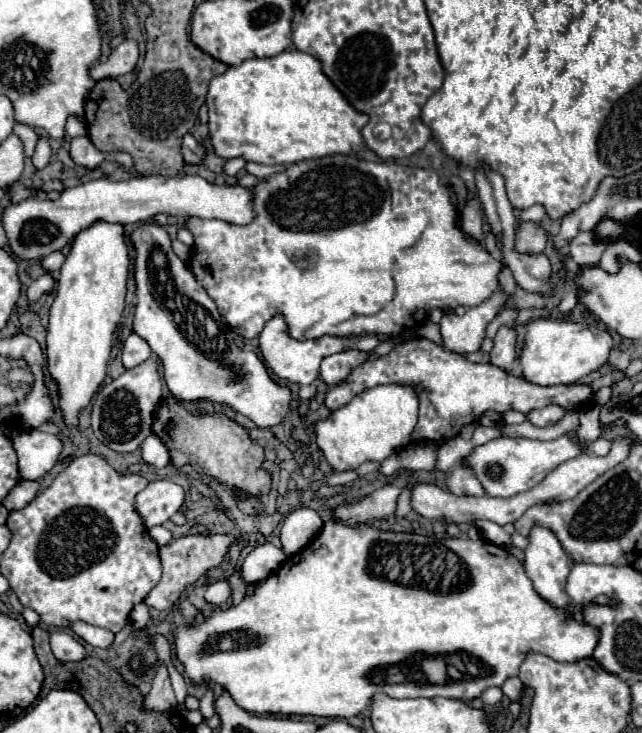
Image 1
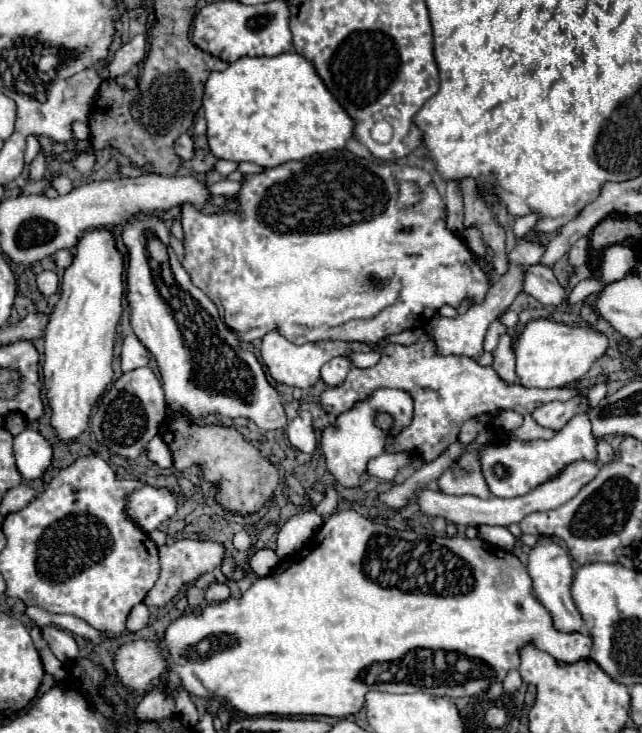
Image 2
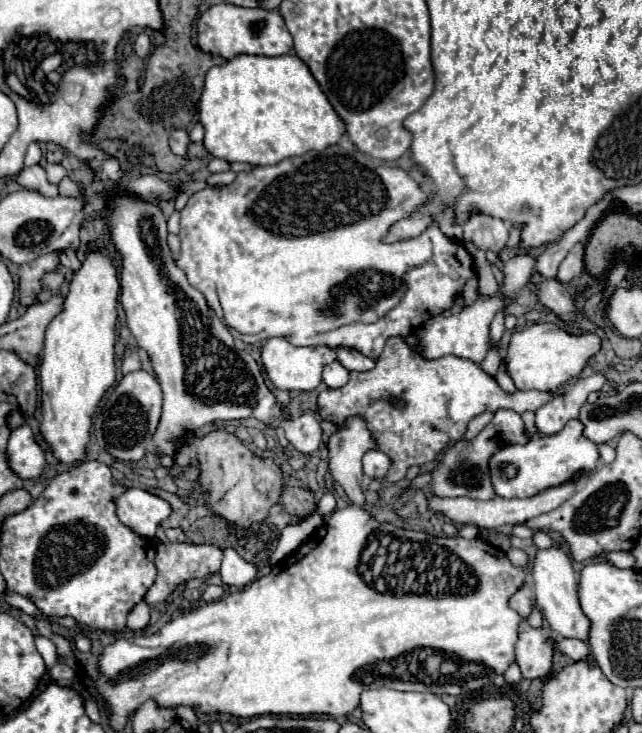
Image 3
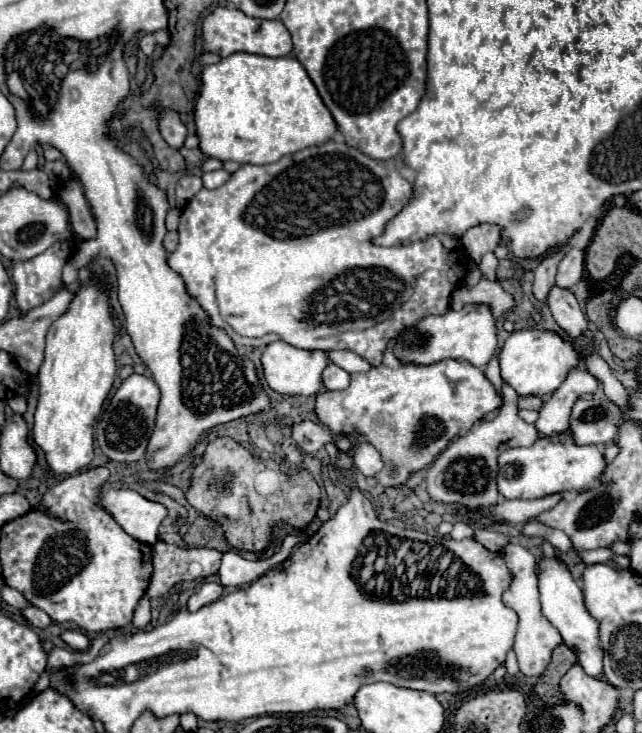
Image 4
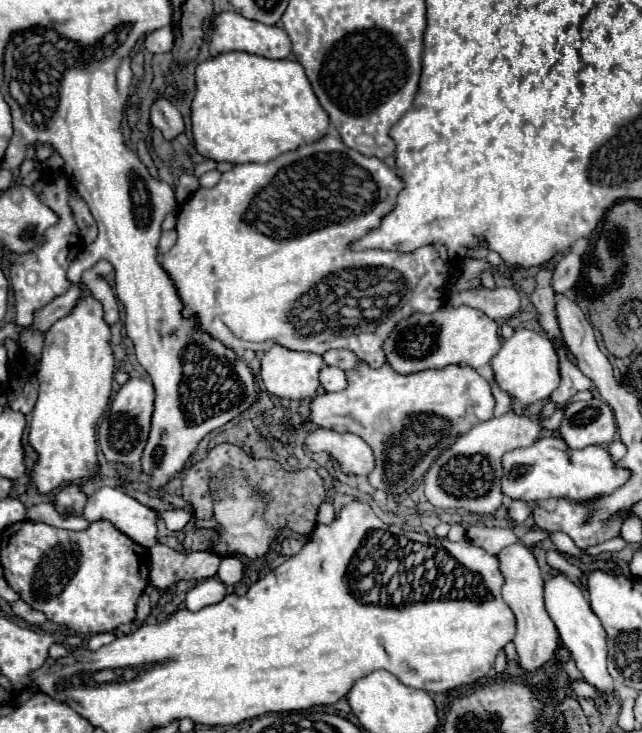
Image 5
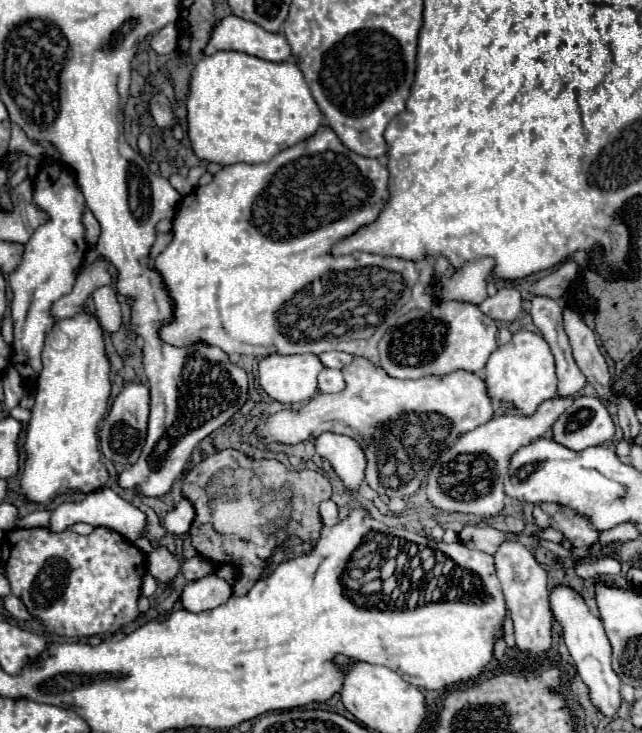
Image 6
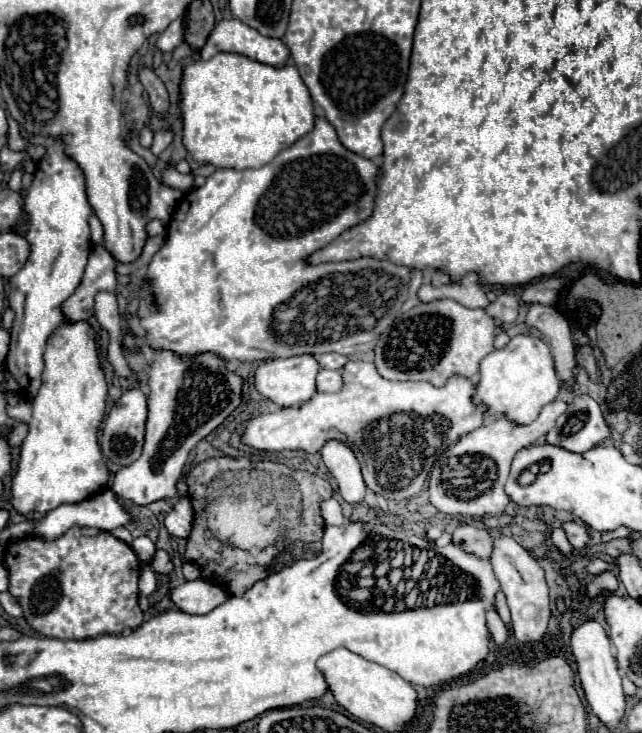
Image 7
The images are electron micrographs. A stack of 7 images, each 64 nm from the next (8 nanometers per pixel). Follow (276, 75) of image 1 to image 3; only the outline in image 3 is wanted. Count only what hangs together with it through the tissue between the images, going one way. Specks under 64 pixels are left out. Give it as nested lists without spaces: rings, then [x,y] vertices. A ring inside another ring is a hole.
[[[242,54],[228,60],[224,66],[210,68],[198,110],[200,122],[206,130],[206,150],[216,158],[224,158],[228,162],[248,162],[252,166],[272,166],[286,158],[302,156],[310,150],[326,150],[328,146],[338,144],[346,134],[344,120],[336,114],[334,106],[314,80],[310,68],[296,54],[276,58]]]

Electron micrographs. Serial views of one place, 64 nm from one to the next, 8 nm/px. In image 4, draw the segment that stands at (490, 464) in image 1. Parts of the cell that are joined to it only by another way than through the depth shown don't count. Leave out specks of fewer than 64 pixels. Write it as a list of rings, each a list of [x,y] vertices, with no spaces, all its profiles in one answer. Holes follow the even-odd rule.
[[[572,432],[542,436],[528,448],[510,448],[498,456],[498,492],[504,498],[540,498],[554,492],[594,488],[604,472],[604,456],[598,446],[578,446]]]

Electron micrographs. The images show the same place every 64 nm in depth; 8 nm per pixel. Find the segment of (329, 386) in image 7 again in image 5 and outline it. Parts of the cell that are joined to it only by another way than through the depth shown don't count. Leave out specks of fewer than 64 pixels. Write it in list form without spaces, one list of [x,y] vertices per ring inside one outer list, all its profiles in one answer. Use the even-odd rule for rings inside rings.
[[[324,366],[320,372],[320,384],[324,386],[326,392],[340,392],[348,386],[346,380],[346,372],[340,368],[332,368],[332,366]]]

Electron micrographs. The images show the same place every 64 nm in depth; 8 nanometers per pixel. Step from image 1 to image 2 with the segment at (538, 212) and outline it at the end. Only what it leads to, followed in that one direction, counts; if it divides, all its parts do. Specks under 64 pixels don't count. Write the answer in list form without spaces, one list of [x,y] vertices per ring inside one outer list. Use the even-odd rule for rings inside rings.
[[[536,212],[526,214],[526,216],[518,216],[518,218],[514,220],[514,224],[512,224],[514,236],[516,236],[516,238],[526,236],[526,234],[536,226],[536,222],[538,222],[538,214],[536,214]]]

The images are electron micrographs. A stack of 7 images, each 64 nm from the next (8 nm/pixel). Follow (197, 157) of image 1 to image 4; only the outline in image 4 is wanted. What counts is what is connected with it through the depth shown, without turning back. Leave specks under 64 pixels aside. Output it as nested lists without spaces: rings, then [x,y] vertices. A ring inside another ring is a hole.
[[[164,112],[160,120],[160,132],[170,148],[180,150],[186,140],[186,128],[176,112]]]

